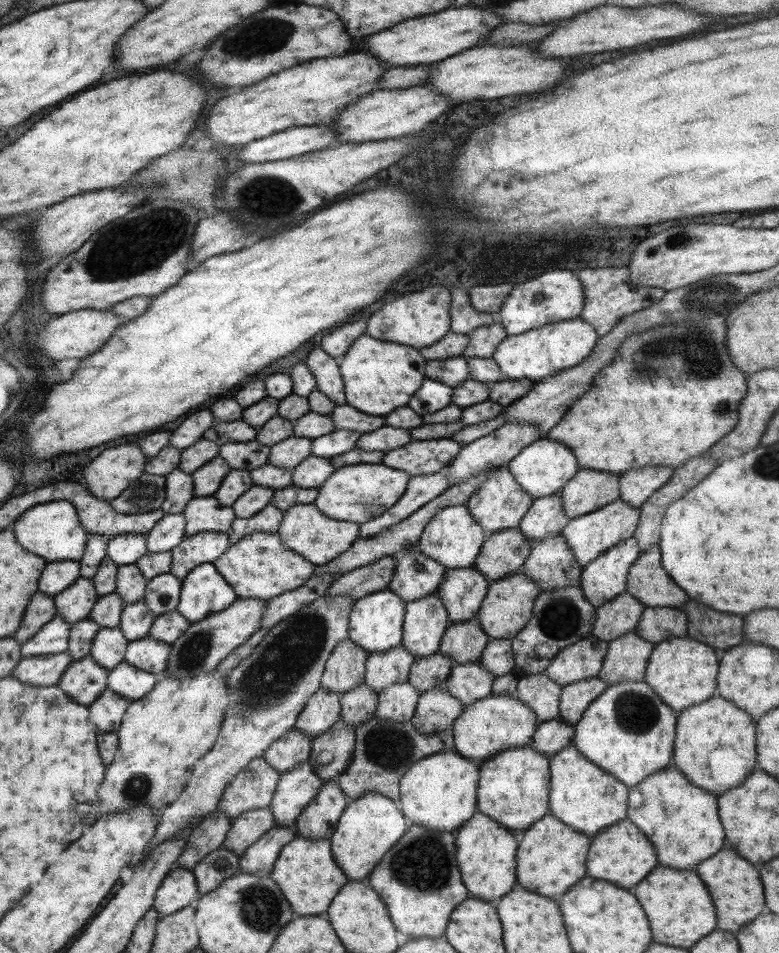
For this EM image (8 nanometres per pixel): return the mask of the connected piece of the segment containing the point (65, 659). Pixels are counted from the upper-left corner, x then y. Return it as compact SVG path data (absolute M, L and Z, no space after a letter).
M67 651L45 656L25 656L20 658L11 674L30 686L56 686L71 662L73 660Z

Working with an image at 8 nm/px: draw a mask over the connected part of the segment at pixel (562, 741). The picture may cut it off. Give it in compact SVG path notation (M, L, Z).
M559 718L536 723L528 744L537 753L551 758L559 749L572 744L573 726Z

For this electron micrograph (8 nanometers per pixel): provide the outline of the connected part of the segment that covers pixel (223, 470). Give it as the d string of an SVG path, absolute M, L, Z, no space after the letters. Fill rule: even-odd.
M219 454L195 469L190 474L193 478L193 497L212 495L230 469Z

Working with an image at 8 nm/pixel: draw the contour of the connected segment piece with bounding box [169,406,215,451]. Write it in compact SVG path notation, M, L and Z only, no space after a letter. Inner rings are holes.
M208 406L192 412L171 432L169 445L176 450L183 451L202 438L203 433L214 424L214 421Z

